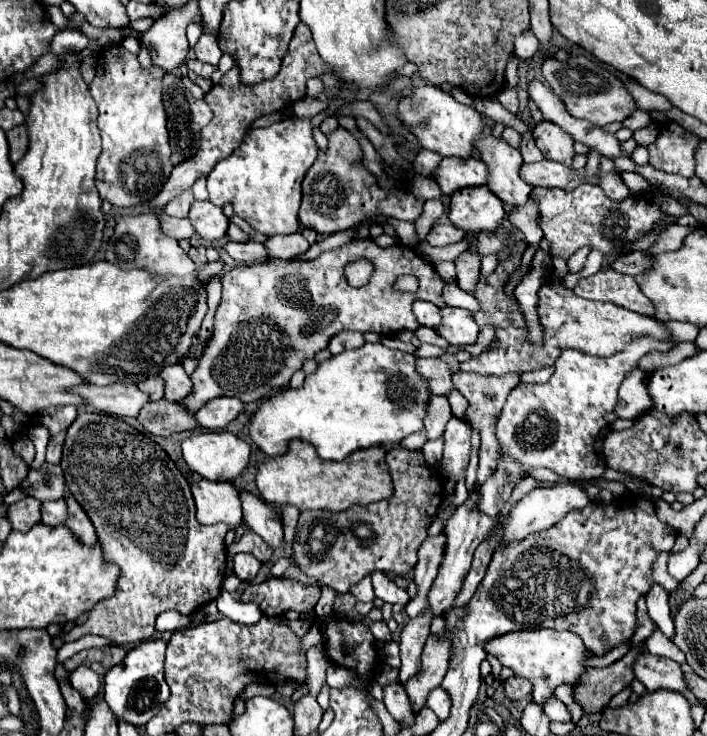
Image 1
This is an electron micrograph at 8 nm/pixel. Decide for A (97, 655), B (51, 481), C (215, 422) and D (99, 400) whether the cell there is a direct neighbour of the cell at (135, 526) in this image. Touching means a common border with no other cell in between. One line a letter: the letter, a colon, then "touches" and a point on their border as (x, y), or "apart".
A: touches (118, 644)
B: touches (62, 474)
C: apart
D: touches (109, 413)

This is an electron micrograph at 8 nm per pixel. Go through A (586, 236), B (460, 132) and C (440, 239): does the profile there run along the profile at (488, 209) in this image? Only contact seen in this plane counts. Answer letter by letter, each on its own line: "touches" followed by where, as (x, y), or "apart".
A: apart
B: apart
C: touches (456, 226)

